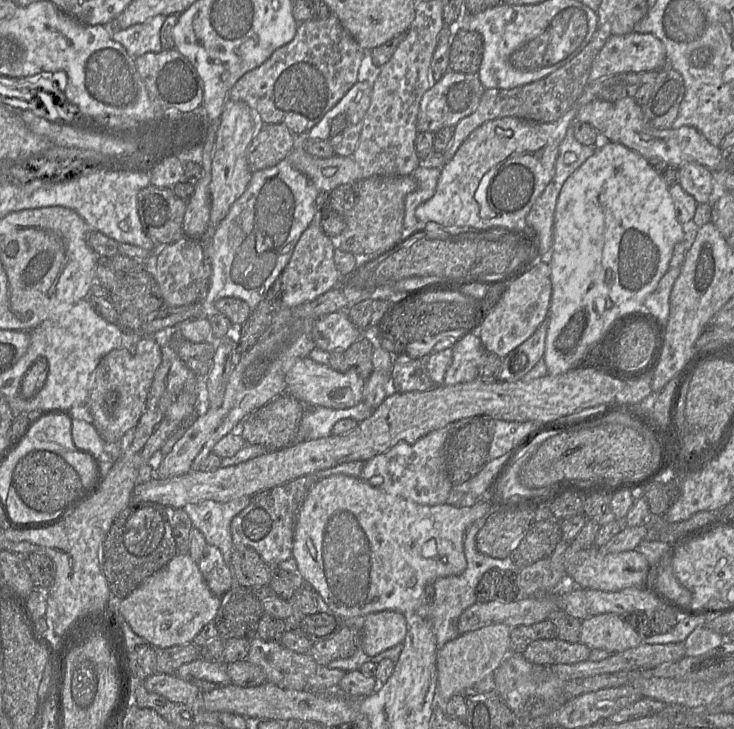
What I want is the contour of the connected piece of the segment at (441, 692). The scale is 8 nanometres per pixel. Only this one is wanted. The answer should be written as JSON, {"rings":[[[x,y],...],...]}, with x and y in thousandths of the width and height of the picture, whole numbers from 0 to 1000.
{"rings":[[[673,856],[627,870],[609,881],[595,894],[594,967],[599,967],[608,974],[610,960],[619,953],[629,952],[636,956],[640,952],[649,952],[647,948],[640,947],[643,941],[670,925],[693,897],[695,872],[696,860],[688,856]]]}

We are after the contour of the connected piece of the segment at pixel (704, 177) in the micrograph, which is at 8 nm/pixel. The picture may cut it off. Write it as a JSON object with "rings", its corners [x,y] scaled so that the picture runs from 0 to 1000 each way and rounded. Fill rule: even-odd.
{"rings":[[[935,224],[925,229],[925,252],[950,278],[966,278],[971,261],[971,237],[951,224]]]}

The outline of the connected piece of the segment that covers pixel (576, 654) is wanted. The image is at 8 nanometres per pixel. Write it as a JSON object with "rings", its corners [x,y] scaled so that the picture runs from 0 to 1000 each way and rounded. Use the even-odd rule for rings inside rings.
{"rings":[[[762,875],[725,879],[714,903],[734,912],[782,911],[802,904],[805,890],[792,881],[775,882]]]}

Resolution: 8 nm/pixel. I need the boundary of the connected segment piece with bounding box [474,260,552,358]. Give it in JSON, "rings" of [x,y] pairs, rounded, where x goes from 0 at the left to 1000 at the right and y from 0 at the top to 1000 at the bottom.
{"rings":[[[733,357],[723,369],[693,390],[677,417],[659,433],[646,454],[654,462],[661,480],[687,491],[717,468],[745,435],[751,406],[749,365],[745,359]]]}

